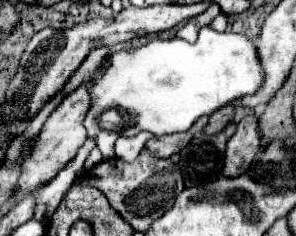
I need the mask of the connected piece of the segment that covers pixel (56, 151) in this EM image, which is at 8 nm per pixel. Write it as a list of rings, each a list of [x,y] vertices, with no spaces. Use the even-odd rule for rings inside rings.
[[[90,79],[84,81],[76,91],[64,97],[64,101],[54,109],[54,113],[44,123],[40,135],[36,137],[34,149],[30,157],[22,163],[22,177],[20,177],[20,189],[34,189],[42,183],[48,183],[56,177],[56,173],[76,155],[78,147],[86,141],[86,127],[84,119],[92,105],[92,93],[90,93]]]

